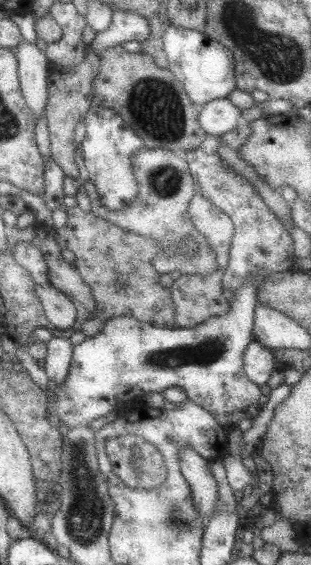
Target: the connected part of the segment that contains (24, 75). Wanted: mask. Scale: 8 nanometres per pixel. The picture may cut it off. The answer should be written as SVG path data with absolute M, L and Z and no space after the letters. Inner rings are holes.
M22 40L16 47L18 83L25 105L36 120L43 115L46 107L47 91L47 58L43 51L34 44Z

